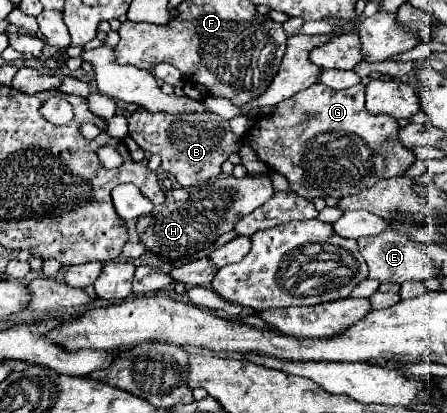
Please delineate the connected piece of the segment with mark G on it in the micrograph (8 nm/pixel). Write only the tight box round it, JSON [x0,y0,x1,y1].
[245,84,417,200]

